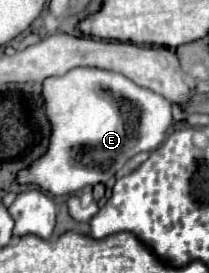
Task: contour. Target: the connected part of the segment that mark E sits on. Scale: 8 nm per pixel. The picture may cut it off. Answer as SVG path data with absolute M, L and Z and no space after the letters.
M75 67L67 71L61 77L49 77L43 81L43 97L45 97L45 111L47 117L53 123L51 143L47 153L35 161L29 169L19 173L19 183L35 183L43 191L49 191L53 195L67 195L83 189L85 185L97 185L107 183L129 157L141 151L153 151L163 143L167 129L173 123L171 117L171 103L145 89L135 85L125 75L105 71L105 69L93 69L93 67Z

